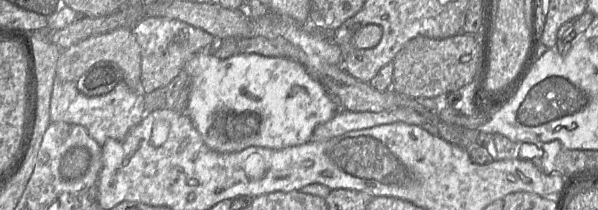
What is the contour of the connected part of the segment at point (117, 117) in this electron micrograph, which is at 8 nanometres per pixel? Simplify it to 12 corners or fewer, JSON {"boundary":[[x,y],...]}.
{"boundary":[[57,76],[52,122],[81,125],[100,145],[146,115],[144,94],[122,80],[86,96]]}

